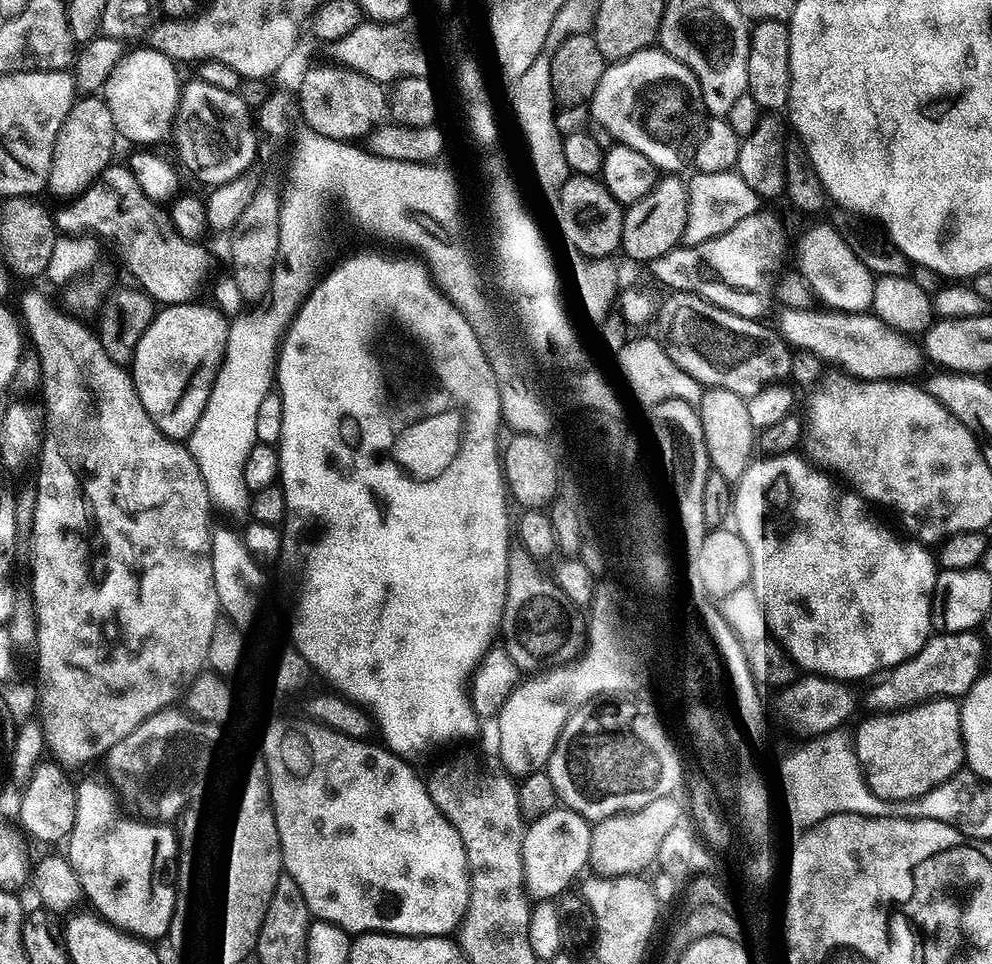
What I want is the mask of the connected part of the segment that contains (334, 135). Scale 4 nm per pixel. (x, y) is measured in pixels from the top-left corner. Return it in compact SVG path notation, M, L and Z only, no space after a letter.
M339 63L320 64L317 68L308 68L300 76L300 116L307 128L319 136L331 140L356 142L367 137L374 127L372 119L376 116L376 107L383 105L386 92L379 88L375 79L364 75L363 71L353 70Z

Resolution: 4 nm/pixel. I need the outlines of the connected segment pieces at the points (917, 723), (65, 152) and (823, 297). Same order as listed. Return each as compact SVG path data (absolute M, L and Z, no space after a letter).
M941 698L925 700L923 704L913 704L909 708L884 710L879 714L872 714L876 716L870 717L869 720L862 721L856 728L856 734L854 733L854 747L857 758L861 762L866 762L868 768L872 767L872 774L870 770L871 783L885 797L891 798L893 801L915 801L922 794L934 790L934 786L946 782L956 772L961 771L966 757L964 755L964 734L960 725L960 711L961 705L955 699Z
M81 95L72 105L70 114L66 114L62 130L58 130L47 191L56 196L64 196L60 198L70 198L101 179L105 175L104 167L112 160L112 147L115 146L116 140L118 141L118 133L114 126L114 118L103 95Z
M816 224L801 234L800 241L797 244L795 241L794 252L795 248L796 260L800 263L797 264L798 270L804 275L806 282L810 282L812 293L816 295L821 305L838 312L859 312L861 314L871 309L876 276L864 265L864 259L860 257L859 251L848 245L847 238L838 229L831 228L828 224Z

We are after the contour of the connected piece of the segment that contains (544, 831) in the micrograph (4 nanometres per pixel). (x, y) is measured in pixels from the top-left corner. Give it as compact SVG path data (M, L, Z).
M558 806L544 816L535 817L524 831L522 844L524 882L529 893L536 898L556 898L559 892L566 891L572 879L589 863L591 845L592 828L577 812Z

